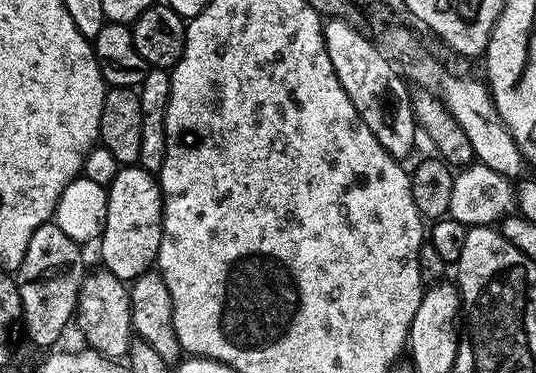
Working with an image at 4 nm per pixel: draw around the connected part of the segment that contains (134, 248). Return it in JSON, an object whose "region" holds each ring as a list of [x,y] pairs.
{"region":[[[128,164],[121,168],[106,189],[108,192],[106,224],[103,234],[98,239],[100,258],[104,261],[101,263],[103,269],[109,270],[111,274],[128,284],[133,278],[142,276],[147,270],[153,269],[164,235],[164,195],[160,192],[157,175],[139,164]]]}

